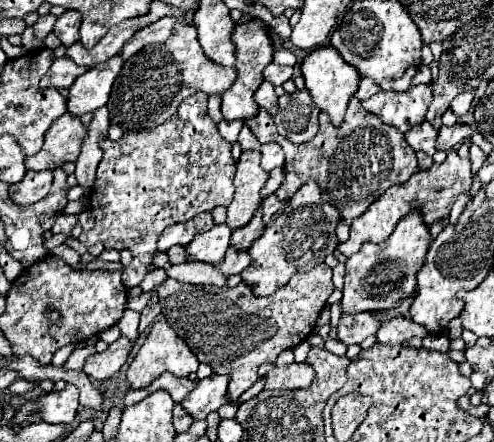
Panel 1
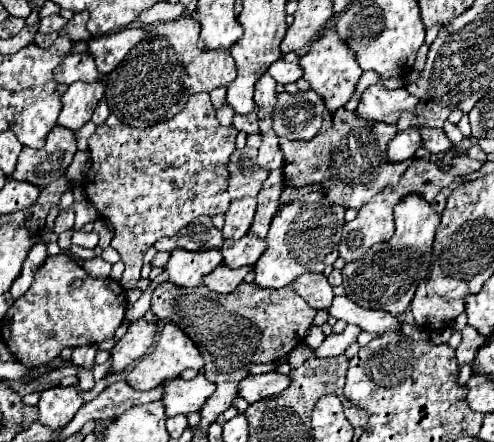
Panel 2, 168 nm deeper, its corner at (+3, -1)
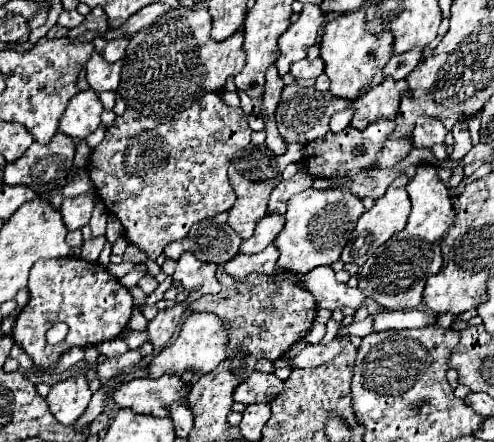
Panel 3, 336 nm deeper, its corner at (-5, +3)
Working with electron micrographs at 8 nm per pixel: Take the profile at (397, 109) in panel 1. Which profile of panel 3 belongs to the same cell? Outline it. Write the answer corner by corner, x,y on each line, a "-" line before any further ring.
388,78
382,84
370,88
366,94
352,102
354,116
350,120
350,126
364,130
370,122
376,122
380,118
394,120
398,114
400,92
406,90
406,86
406,80

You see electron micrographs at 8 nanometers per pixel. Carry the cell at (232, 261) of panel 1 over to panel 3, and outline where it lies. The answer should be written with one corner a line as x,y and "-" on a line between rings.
266,212
266,216
256,224
254,236
246,242
242,242
242,252
244,254
256,254
264,250
268,244
272,244
278,236
278,232
284,226
284,216
278,212

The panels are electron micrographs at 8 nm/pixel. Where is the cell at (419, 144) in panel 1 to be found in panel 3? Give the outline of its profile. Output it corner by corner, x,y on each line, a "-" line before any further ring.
410,138
386,140
382,148
382,156
376,160
376,168
394,168
410,150
412,150

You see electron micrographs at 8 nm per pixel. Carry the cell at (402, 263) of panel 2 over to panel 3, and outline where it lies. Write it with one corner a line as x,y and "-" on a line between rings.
420,162
416,168
416,176
408,182
406,190
412,200
412,212
406,228
392,236
388,244
382,244
376,250
376,256
368,258
358,272
358,288
364,292
364,296
372,298
386,310
412,310
422,302
422,292
428,276
436,274
442,266
442,236
454,222
452,196
446,184
438,178
438,170
434,164

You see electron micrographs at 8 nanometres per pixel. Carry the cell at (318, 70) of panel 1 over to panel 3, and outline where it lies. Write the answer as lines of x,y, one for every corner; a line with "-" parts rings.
364,8
350,14
342,14
332,22
328,22
324,28
324,36
320,42
322,48
320,56
326,62
324,74
332,82
330,92
338,98
356,100
360,92
368,92
368,88
374,88
386,80
382,70
392,56
392,32
390,30
384,30
380,34
368,32
364,14
366,14

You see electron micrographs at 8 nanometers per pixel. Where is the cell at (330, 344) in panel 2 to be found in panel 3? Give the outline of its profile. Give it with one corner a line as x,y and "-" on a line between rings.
334,338
330,344
308,344
302,352
298,352
292,360
290,360
290,368
316,368
320,364
326,364
328,360
332,360
334,356
338,356
346,346
350,344
350,338

